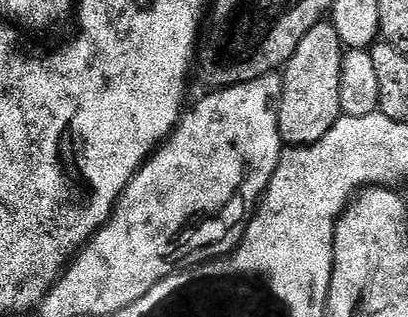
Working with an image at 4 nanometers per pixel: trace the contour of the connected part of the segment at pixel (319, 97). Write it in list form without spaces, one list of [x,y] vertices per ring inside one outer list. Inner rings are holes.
[[[326,21],[317,23],[308,33],[304,33],[304,41],[296,49],[296,53],[286,62],[282,75],[282,100],[278,103],[278,128],[282,134],[283,144],[290,147],[308,147],[318,143],[328,129],[342,115],[340,105],[341,73],[344,60],[344,48],[336,29]]]

